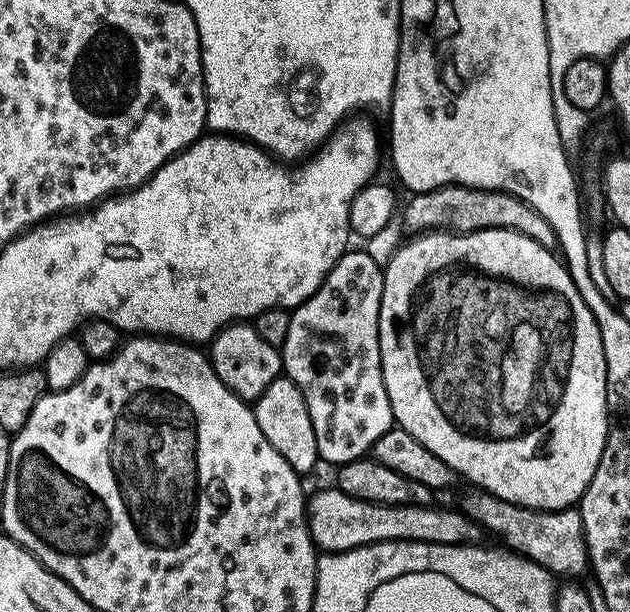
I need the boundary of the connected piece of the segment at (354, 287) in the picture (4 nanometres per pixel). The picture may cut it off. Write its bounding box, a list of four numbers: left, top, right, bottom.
[279,251,395,467]

